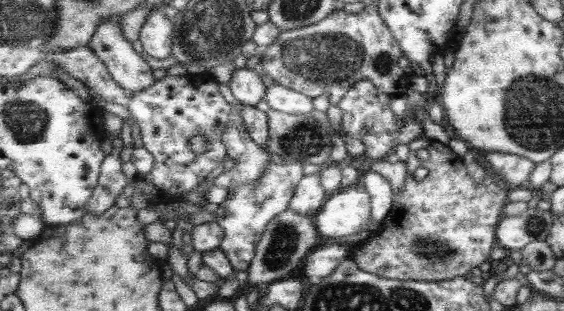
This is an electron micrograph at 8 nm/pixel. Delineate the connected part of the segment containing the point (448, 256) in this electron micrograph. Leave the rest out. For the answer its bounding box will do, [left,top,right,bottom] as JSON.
[354,135,509,281]

